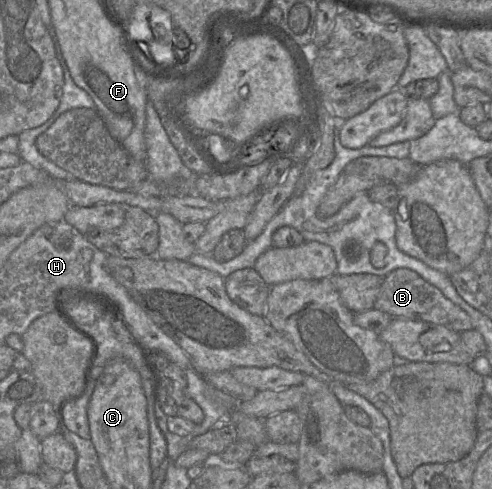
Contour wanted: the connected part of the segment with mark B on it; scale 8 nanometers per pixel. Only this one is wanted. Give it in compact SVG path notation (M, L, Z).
M407 268L393 270L383 278L374 308L386 312L392 318L420 319L446 326L458 333L474 328L470 316L462 308L448 299L437 287Z

